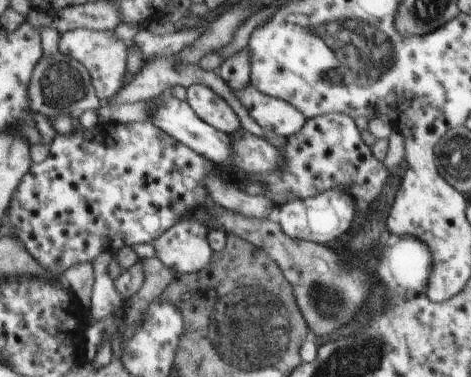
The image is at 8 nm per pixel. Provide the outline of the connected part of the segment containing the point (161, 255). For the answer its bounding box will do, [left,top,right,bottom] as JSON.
[150,218,213,276]

